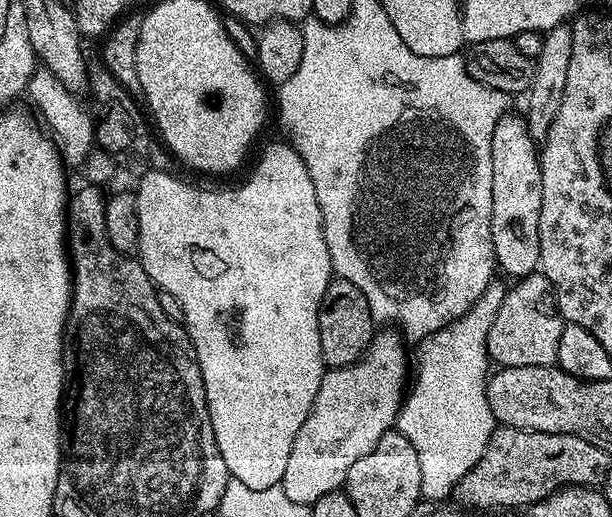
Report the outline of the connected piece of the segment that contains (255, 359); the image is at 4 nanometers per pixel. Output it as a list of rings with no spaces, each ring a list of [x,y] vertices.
[[[291,143],[272,144],[260,156],[252,177],[237,188],[220,188],[215,192],[212,188],[195,188],[168,172],[149,170],[139,177],[140,185],[134,188],[138,202],[138,234],[140,235],[140,251],[138,259],[159,291],[174,294],[178,298],[178,306],[182,306],[182,321],[188,329],[188,336],[196,351],[196,357],[202,370],[202,382],[206,390],[206,402],[210,410],[210,426],[214,426],[214,438],[218,442],[218,450],[222,462],[226,462],[228,475],[231,479],[242,482],[242,486],[250,486],[250,490],[266,490],[277,487],[286,474],[286,461],[290,458],[290,449],[294,447],[294,438],[298,438],[298,430],[302,430],[302,422],[312,413],[314,400],[318,394],[318,386],[322,386],[322,378],[326,365],[322,358],[322,342],[318,334],[318,318],[328,283],[334,279],[330,250],[326,250],[324,223],[318,206],[318,198],[314,190],[314,182],[310,182],[310,174]]]

